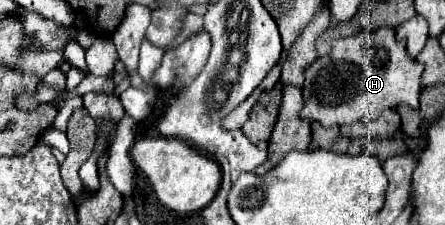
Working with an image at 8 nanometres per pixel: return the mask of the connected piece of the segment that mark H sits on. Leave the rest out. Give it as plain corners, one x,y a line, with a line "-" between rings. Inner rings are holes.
391,26
335,40
331,54
317,58
305,70
305,104
299,116
331,128
377,118
383,108
393,108
401,102
419,108
421,72
423,64
407,54
405,42
397,42
395,28

